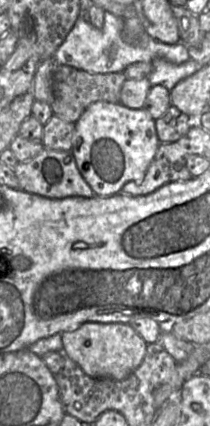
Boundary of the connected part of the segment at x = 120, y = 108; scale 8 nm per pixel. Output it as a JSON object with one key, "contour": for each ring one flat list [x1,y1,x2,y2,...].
{"contour":[[96,101,75,122,71,150,78,170,95,196,112,196,121,193,127,182,143,179,160,144,155,120,143,108,131,109,121,103]]}

